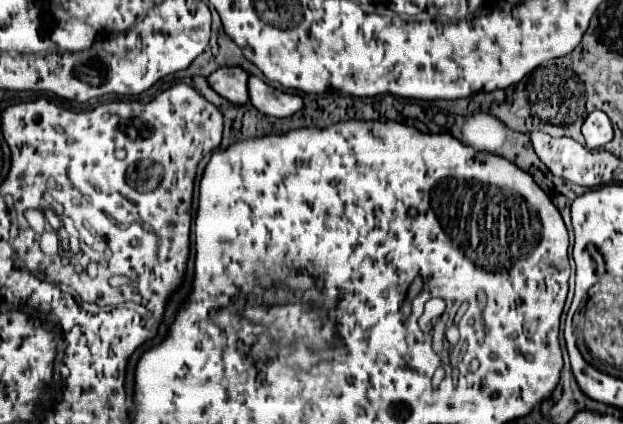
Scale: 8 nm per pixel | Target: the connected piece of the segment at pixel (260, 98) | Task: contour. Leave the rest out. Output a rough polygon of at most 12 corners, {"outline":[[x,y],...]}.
{"outline":[[255,76],[249,96],[259,112],[289,118],[303,108],[297,94]]}

